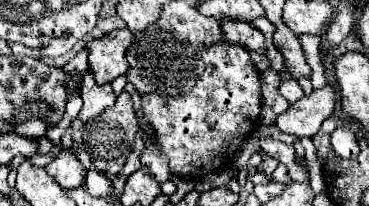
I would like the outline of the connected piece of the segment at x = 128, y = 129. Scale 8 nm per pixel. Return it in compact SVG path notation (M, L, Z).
M122 91L118 95L118 101L106 109L100 117L86 121L84 125L84 147L86 153L90 155L90 161L94 163L94 167L104 173L106 177L118 175L126 163L126 157L130 155L132 147L134 147L134 137L138 131L138 121L134 115L134 107L132 107L132 97L130 93Z

